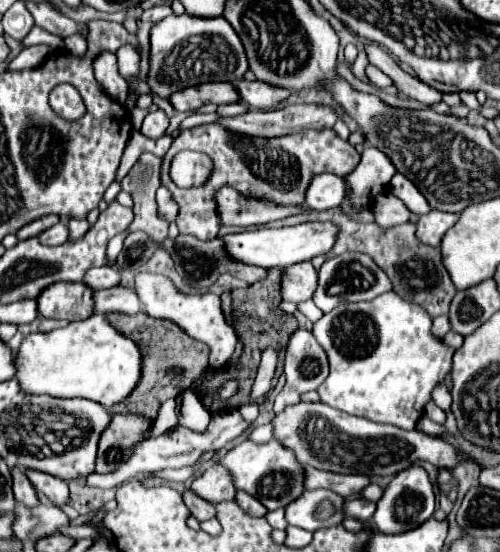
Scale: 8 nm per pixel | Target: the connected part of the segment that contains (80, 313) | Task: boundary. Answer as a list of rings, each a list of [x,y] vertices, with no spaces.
[[[56,282],[40,294],[38,308],[46,318],[84,320],[94,314],[94,290],[84,282]]]

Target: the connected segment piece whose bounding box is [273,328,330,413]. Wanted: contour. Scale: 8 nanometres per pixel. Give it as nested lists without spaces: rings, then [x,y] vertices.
[[[296,330],[286,348],[284,376],[286,382],[282,392],[276,396],[273,410],[279,413],[284,406],[300,402],[304,392],[316,390],[330,374],[328,358],[324,348],[316,342],[310,330]]]

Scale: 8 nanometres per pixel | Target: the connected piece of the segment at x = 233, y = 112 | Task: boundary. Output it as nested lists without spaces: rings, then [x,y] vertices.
[[[239,103],[219,105],[217,113],[223,117],[235,117],[247,111],[247,106]]]

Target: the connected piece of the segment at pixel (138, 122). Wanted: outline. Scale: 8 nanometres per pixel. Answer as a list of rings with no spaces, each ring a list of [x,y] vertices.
[[[152,104],[148,109],[140,109],[135,107],[131,111],[131,122],[134,129],[139,130],[141,128],[142,122],[147,114],[158,110],[159,107],[156,104]]]

